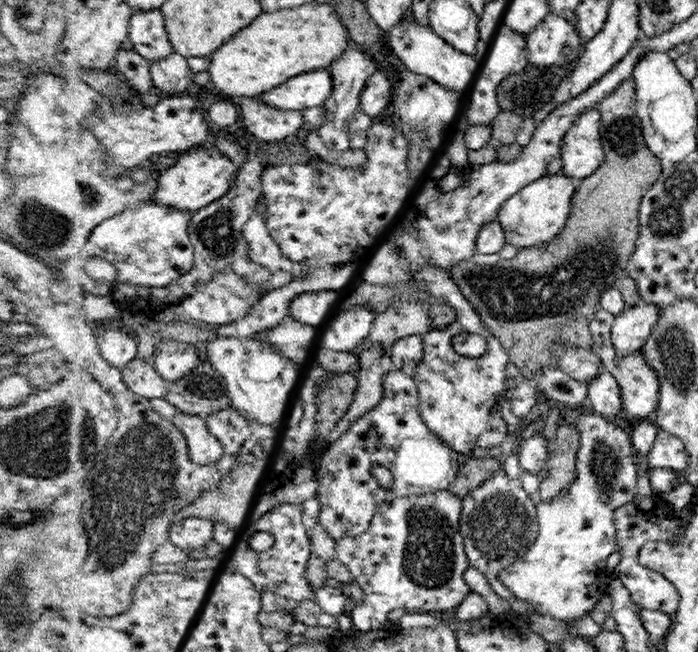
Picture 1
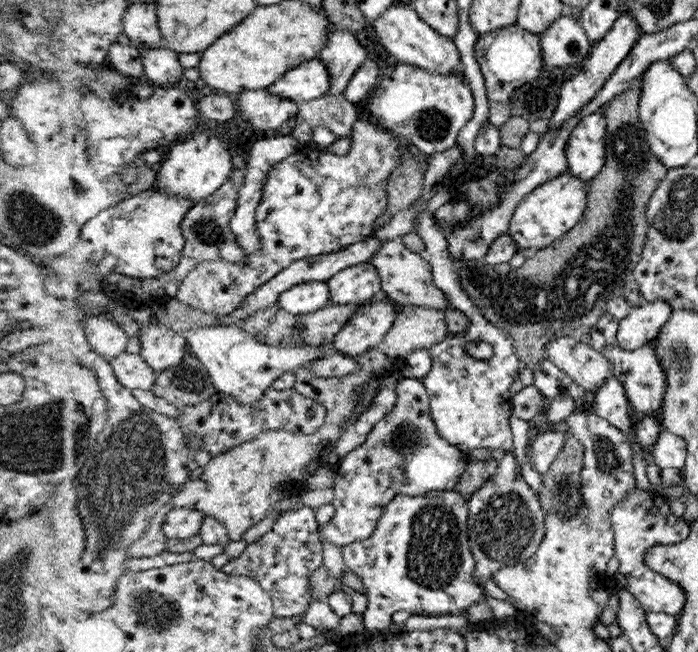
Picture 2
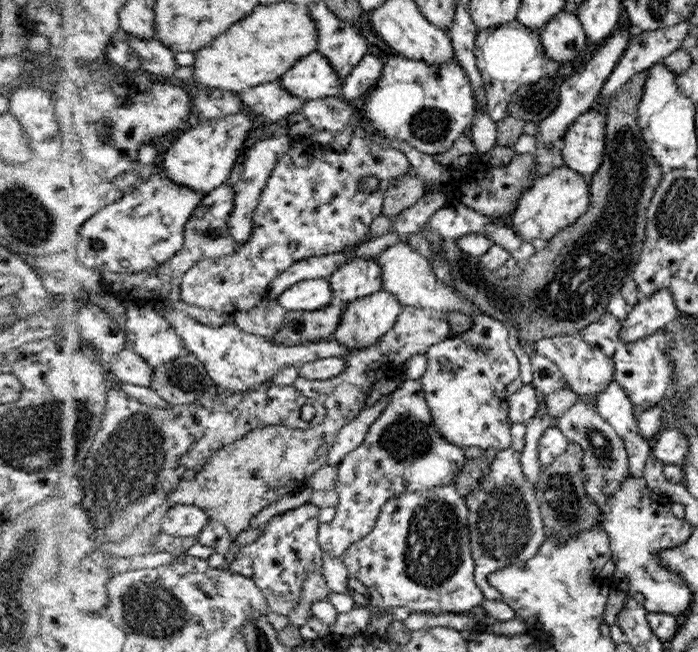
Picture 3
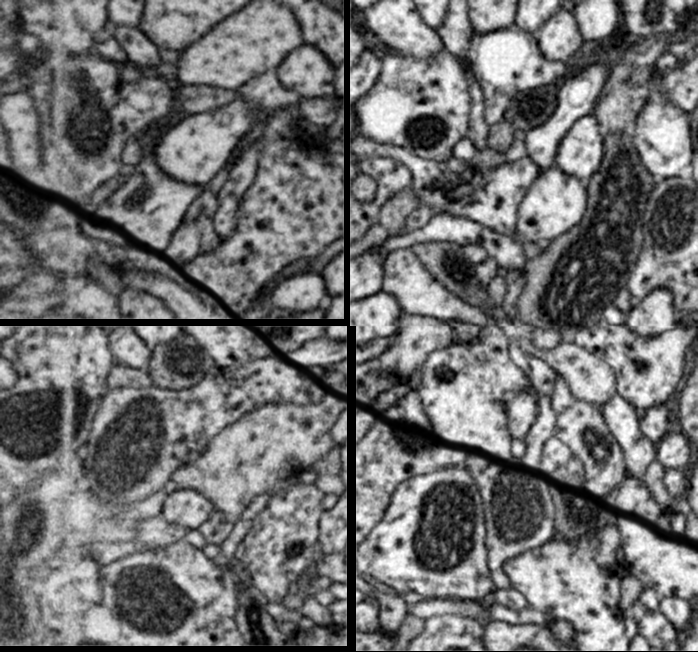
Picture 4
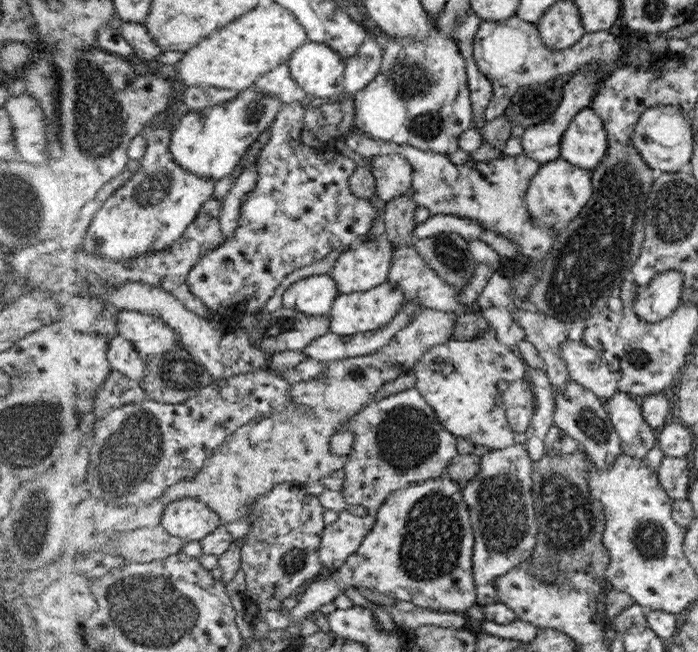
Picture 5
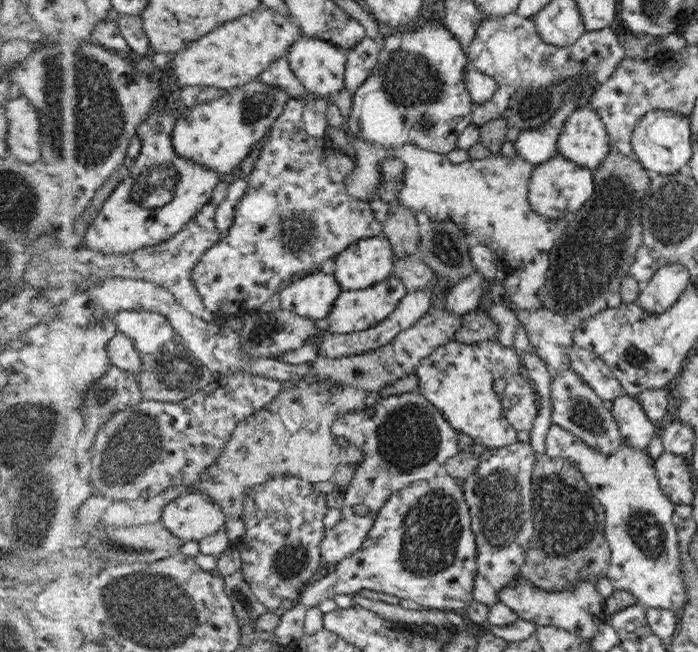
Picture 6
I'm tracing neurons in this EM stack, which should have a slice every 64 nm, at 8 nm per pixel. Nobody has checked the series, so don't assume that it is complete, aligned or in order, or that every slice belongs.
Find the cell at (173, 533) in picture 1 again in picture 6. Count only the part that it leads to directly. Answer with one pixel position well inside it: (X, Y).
(194, 516)

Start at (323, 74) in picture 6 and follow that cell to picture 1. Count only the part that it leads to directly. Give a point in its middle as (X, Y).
(310, 91)

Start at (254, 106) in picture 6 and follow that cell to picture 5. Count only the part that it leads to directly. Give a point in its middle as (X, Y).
(210, 143)

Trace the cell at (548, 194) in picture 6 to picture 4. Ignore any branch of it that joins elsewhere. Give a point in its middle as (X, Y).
(556, 201)

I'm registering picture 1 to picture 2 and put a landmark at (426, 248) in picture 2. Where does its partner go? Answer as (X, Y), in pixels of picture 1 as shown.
(409, 239)

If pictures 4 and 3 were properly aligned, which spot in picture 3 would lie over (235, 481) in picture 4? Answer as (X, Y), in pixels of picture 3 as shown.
(234, 494)

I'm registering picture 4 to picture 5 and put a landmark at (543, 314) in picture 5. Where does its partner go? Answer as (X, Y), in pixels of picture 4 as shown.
(539, 322)

